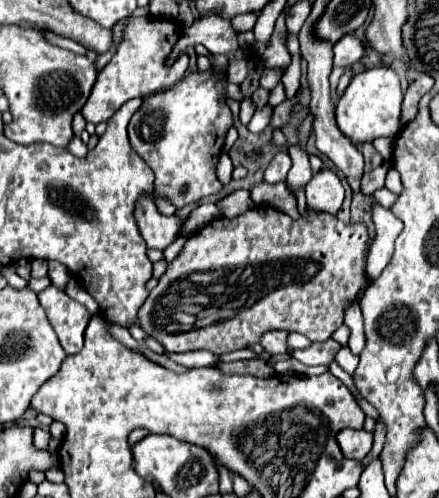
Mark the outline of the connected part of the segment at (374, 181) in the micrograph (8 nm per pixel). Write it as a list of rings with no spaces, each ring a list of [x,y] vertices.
[[[382,163],[380,167],[364,173],[364,177],[362,177],[362,193],[364,193],[364,195],[370,195],[370,193],[374,193],[376,189],[382,189],[388,171],[390,171],[390,163]]]

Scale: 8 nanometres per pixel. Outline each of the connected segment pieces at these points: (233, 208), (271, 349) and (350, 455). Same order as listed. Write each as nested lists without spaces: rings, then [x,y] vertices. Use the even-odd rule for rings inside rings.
[[[242,189],[230,193],[228,197],[220,199],[216,204],[221,209],[222,216],[225,215],[225,217],[238,217],[238,215],[242,215],[248,209],[254,207],[254,201],[252,201],[250,193],[242,191]]]
[[[266,331],[266,335],[262,335],[260,339],[260,345],[270,355],[286,353],[286,337],[288,337],[286,331]]]
[[[342,429],[338,435],[336,435],[336,441],[342,449],[342,455],[346,459],[354,459],[354,461],[362,461],[362,457],[366,457],[366,453],[370,451],[372,447],[372,433],[360,429],[360,431],[354,431],[354,429]]]

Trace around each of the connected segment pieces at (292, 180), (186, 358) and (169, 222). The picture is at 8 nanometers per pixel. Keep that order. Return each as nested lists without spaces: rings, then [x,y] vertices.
[[[290,145],[288,151],[290,151],[290,155],[294,157],[294,163],[292,163],[292,169],[290,169],[290,173],[288,173],[286,183],[288,183],[288,187],[290,187],[292,191],[298,191],[298,189],[304,187],[306,181],[312,177],[312,169],[310,169],[308,155],[306,155],[306,153],[298,151],[294,145]]]
[[[166,351],[164,355],[184,367],[190,367],[190,369],[192,367],[212,367],[218,361],[218,357],[212,355],[210,351],[192,351],[192,353],[182,353],[182,355],[174,355],[174,353]]]
[[[140,195],[134,209],[134,219],[146,245],[160,251],[164,251],[180,233],[180,221],[160,215],[150,195]]]

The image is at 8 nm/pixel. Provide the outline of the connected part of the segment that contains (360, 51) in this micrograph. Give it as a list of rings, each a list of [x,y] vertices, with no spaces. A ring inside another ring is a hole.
[[[344,35],[338,43],[334,43],[334,65],[348,67],[354,65],[364,55],[366,45],[358,41],[354,35]]]

